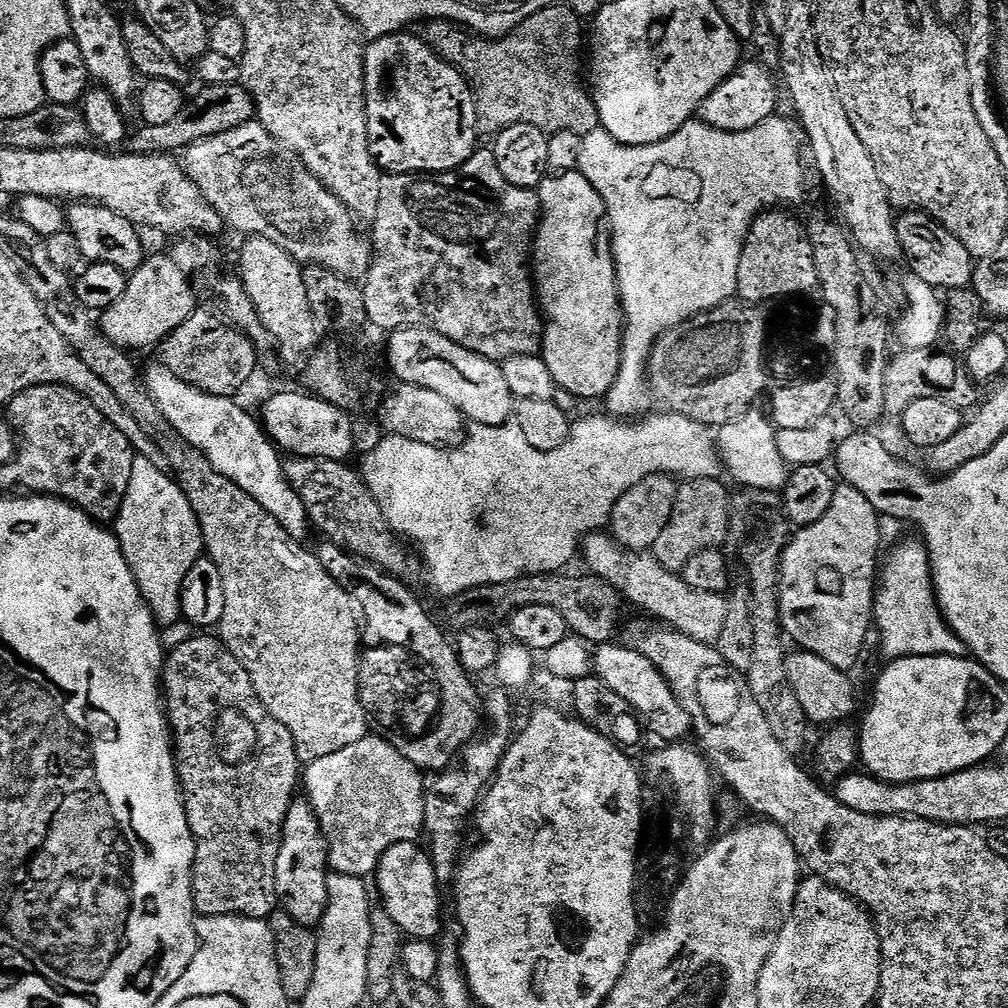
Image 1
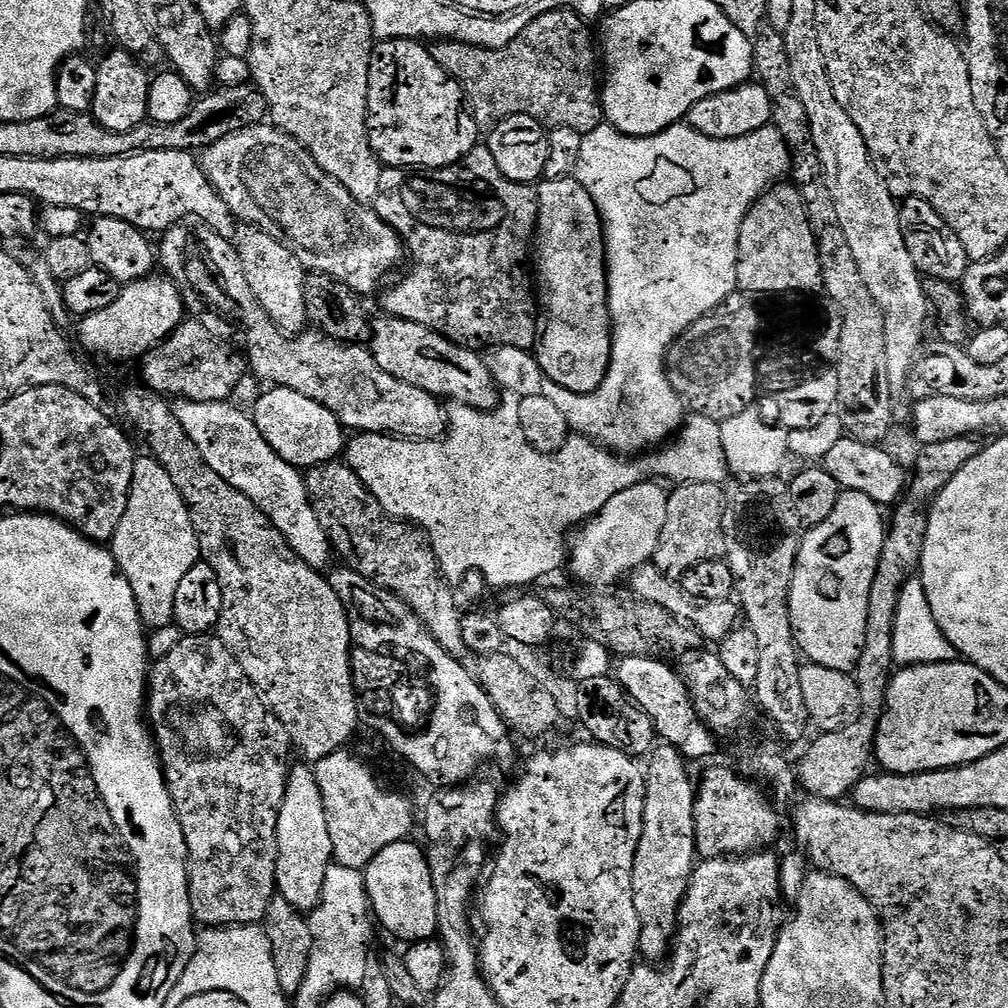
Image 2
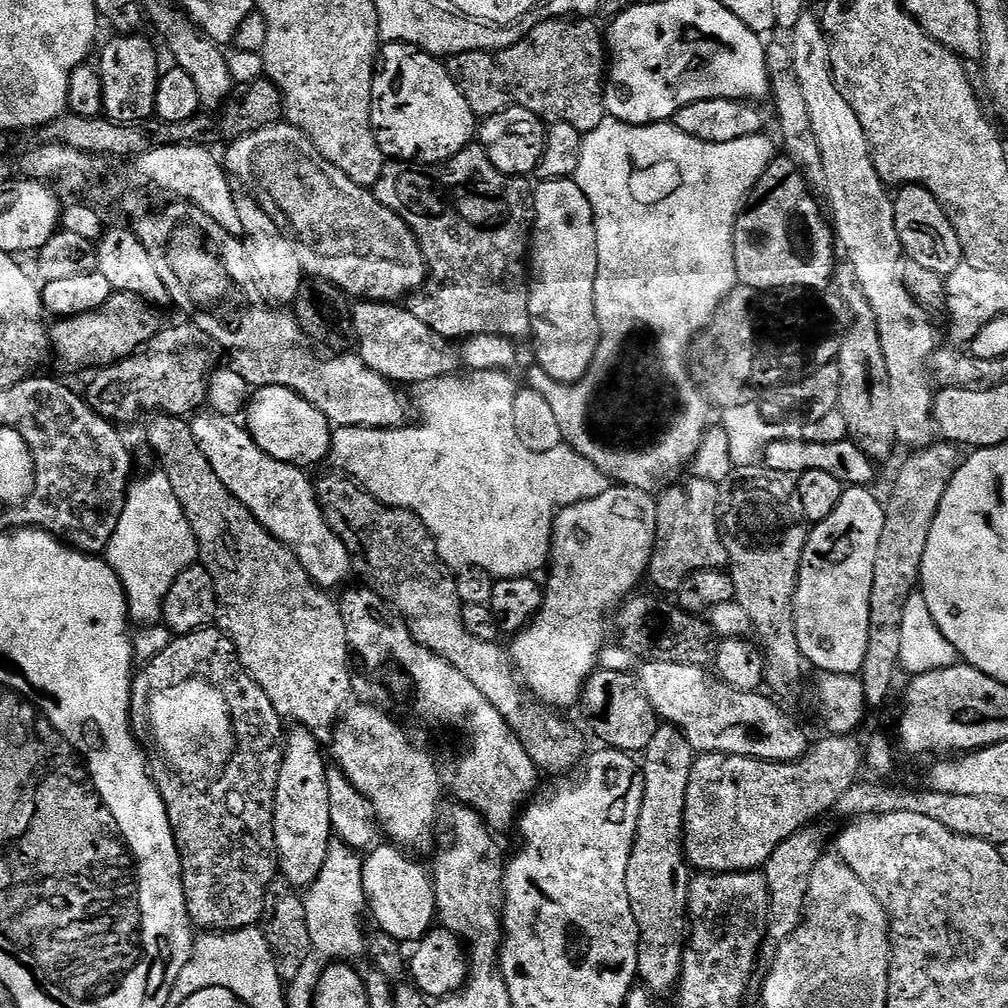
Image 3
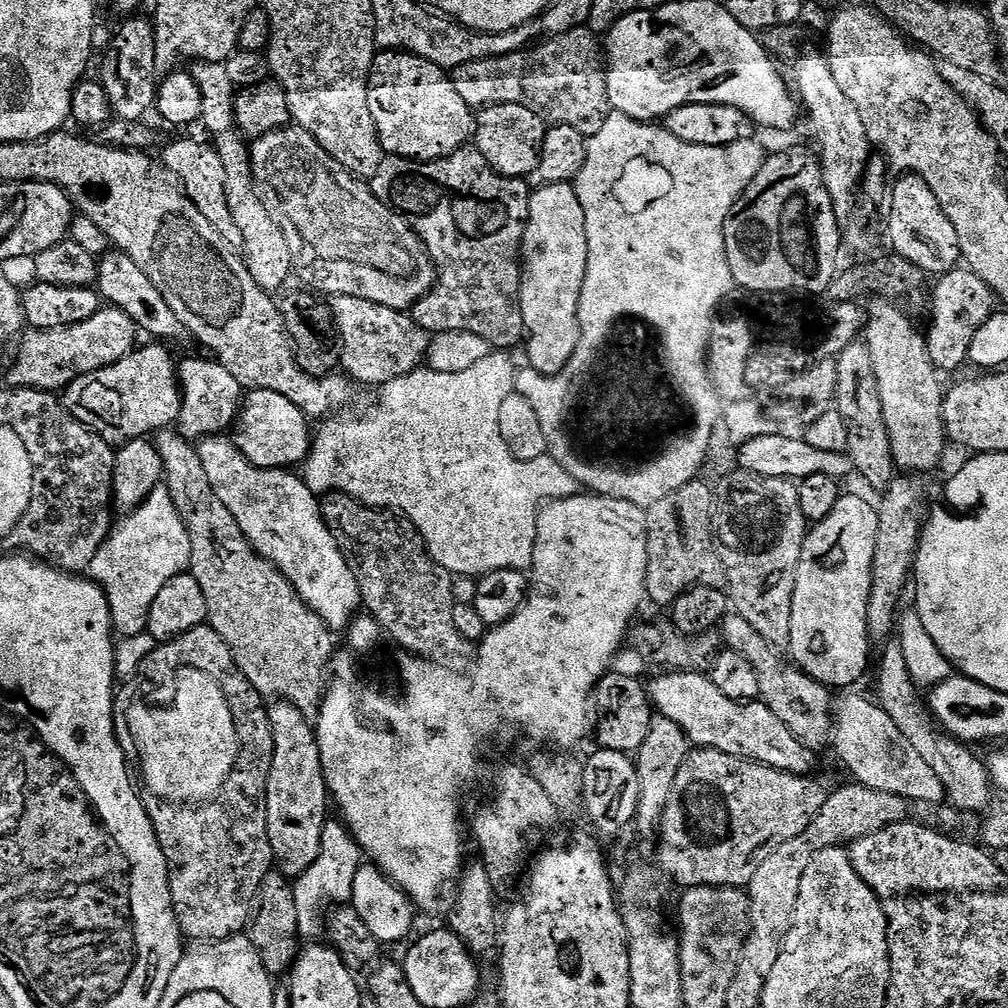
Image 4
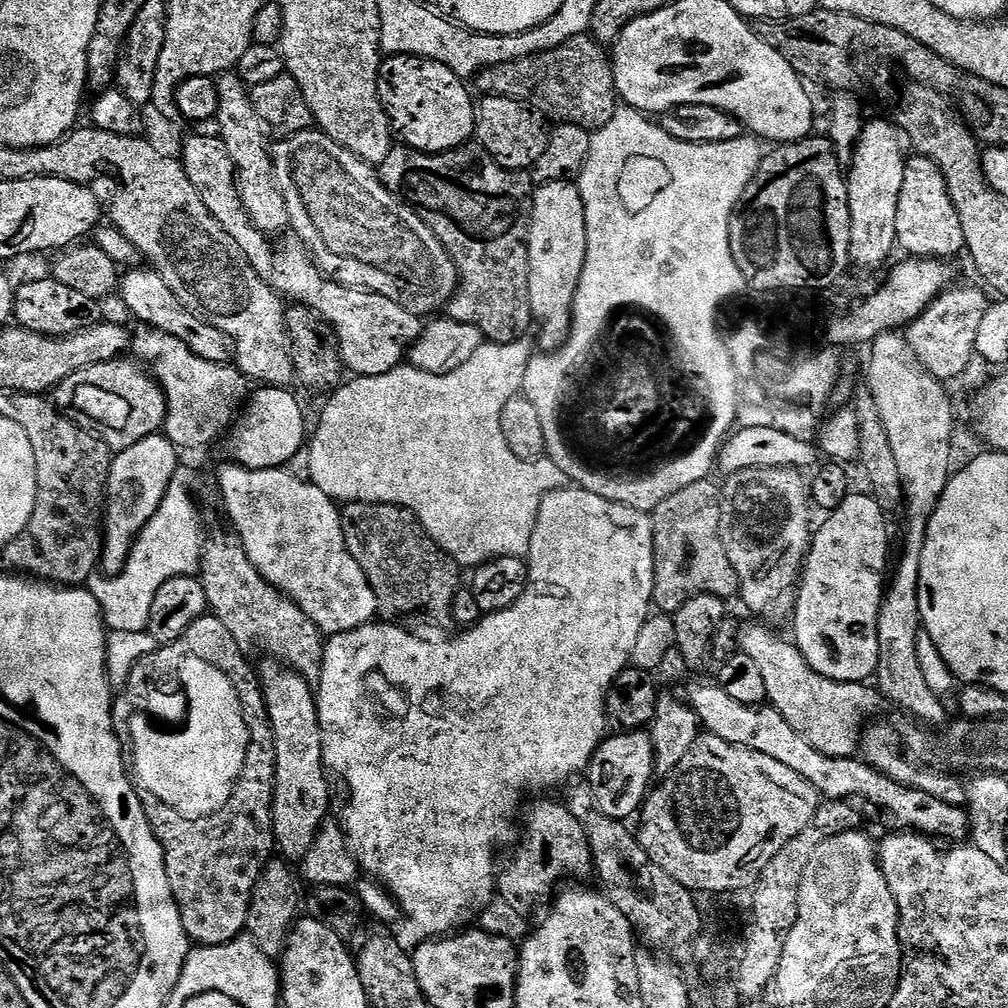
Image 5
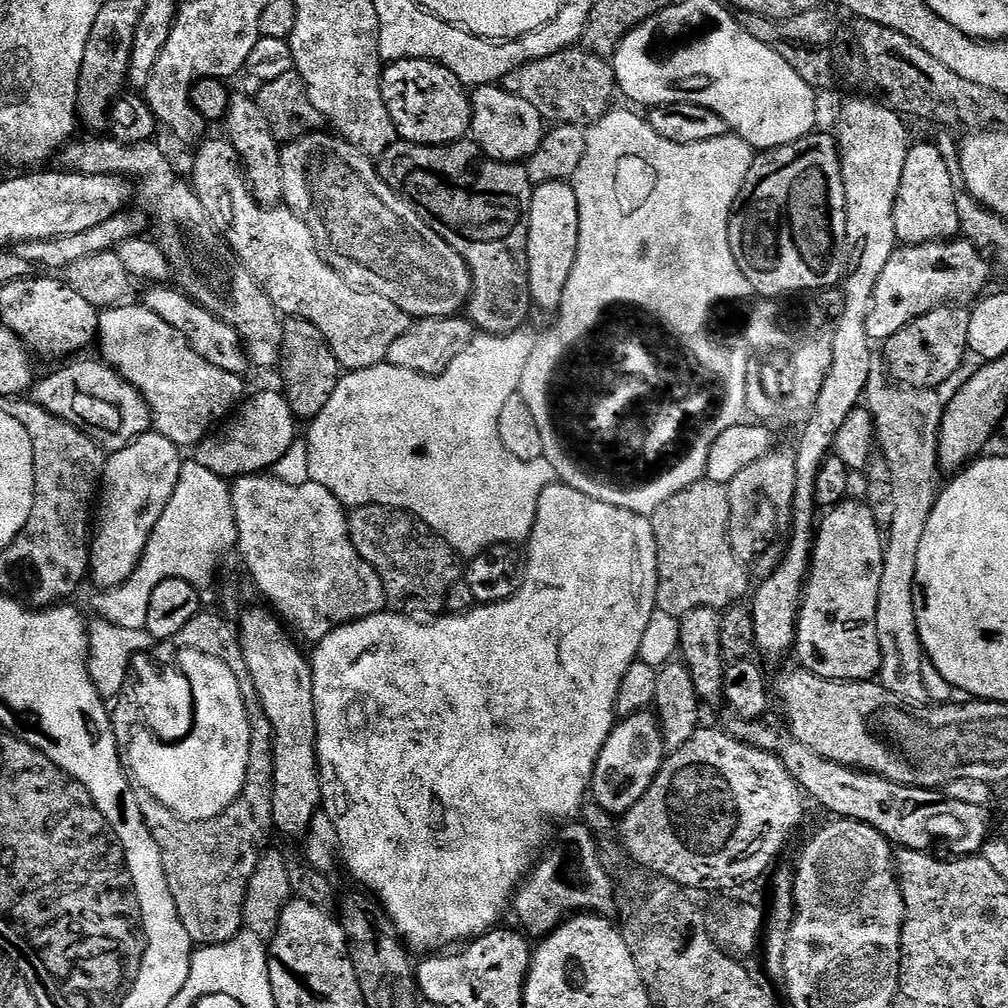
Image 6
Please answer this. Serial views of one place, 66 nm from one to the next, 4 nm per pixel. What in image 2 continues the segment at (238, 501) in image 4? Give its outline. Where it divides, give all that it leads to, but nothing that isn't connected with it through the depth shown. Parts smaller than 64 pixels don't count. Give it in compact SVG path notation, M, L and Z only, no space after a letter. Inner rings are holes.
M180 400L175 405L178 422L190 434L190 442L198 446L202 458L221 478L226 478L234 490L242 490L270 522L286 538L286 542L303 558L311 568L324 570L334 560L334 549L328 541L326 530L322 530L322 522L318 522L318 514L314 514L314 506L308 497L301 469L290 462L278 458L274 450L262 438L256 421L247 411L239 412L235 403L194 402Z

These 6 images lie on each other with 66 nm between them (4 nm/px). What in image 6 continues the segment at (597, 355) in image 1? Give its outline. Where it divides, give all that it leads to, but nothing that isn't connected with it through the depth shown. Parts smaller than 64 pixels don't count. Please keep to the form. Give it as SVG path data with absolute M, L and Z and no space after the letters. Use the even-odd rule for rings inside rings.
M559 180L535 185L528 211L528 277L532 303L537 309L559 309L577 254L578 198L574 198L571 183Z

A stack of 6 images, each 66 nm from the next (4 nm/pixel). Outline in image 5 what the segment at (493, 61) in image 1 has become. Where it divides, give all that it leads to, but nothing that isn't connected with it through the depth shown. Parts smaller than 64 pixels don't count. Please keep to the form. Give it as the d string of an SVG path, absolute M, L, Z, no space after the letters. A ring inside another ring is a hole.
M588 34L570 38L570 42L562 42L562 46L542 54L490 66L475 76L474 88L484 96L514 98L549 121L582 126L590 133L609 124L618 111L616 79L609 53Z

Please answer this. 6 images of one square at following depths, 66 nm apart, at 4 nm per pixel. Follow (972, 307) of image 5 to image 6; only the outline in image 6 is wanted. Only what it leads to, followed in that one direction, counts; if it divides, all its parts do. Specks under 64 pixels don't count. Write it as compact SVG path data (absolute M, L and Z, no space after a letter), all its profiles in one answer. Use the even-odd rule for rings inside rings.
M945 306L927 312L914 322L910 322L898 334L894 334L883 345L882 359L890 373L891 379L897 385L907 386L912 390L936 390L939 384L944 384L960 368L964 356L968 352L968 312L960 306Z

